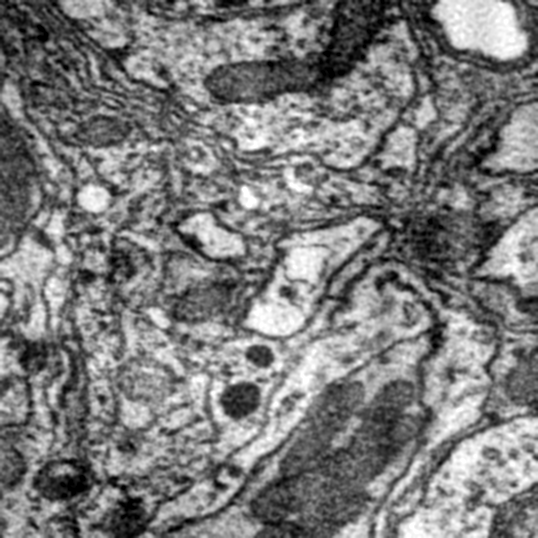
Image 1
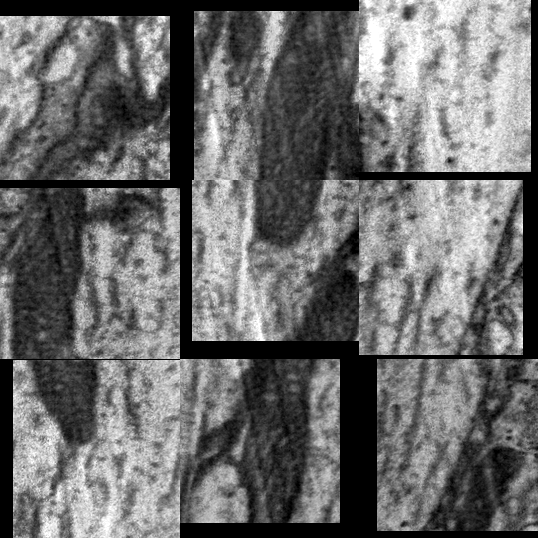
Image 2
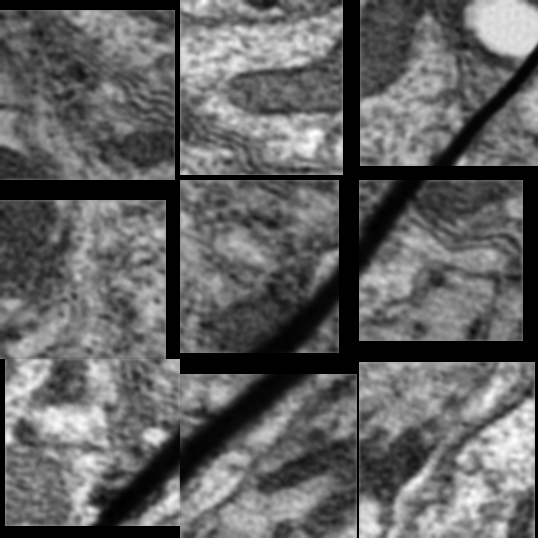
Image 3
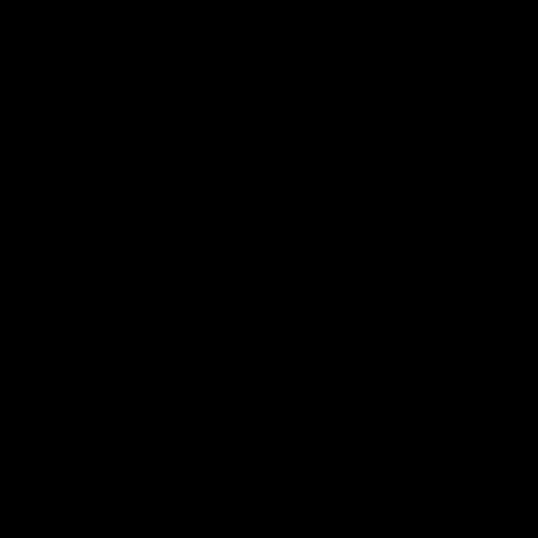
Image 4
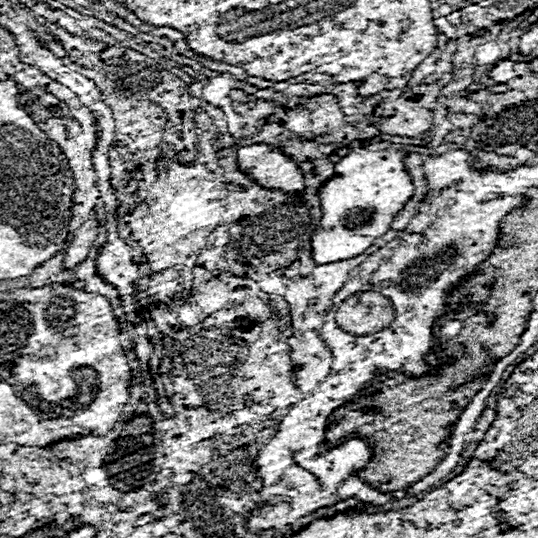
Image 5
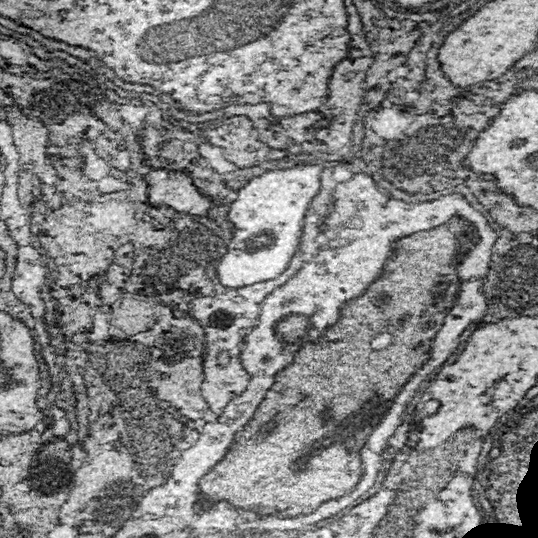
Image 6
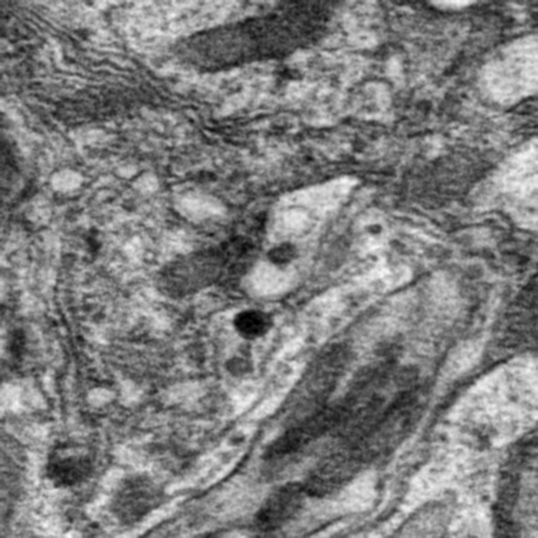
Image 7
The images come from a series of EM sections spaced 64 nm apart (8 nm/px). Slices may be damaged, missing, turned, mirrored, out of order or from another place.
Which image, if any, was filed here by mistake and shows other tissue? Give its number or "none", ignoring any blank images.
2

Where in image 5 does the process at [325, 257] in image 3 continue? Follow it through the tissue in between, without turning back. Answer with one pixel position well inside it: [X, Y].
[359, 204]

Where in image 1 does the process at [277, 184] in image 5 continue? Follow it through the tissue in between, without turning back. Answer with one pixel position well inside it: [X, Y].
[214, 241]

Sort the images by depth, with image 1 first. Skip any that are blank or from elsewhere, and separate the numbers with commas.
1, 7, 3, 6, 5

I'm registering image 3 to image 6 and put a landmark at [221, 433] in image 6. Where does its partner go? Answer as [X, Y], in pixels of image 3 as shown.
[244, 465]

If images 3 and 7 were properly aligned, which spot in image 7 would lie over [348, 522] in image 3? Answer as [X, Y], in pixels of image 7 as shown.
[346, 478]

